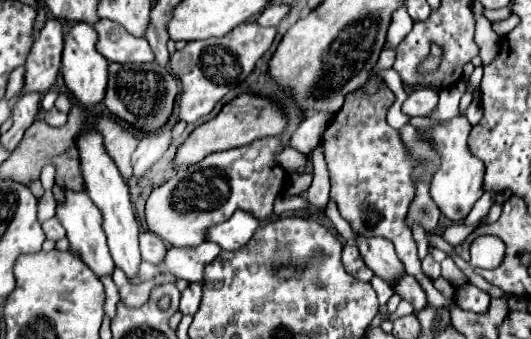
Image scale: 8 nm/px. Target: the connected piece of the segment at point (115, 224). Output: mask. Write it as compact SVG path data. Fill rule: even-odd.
M86 131L86 135L80 135L76 145L80 149L80 169L82 169L82 175L86 181L86 191L90 195L92 203L100 209L100 213L104 217L102 227L104 227L106 237L108 237L108 247L110 247L112 259L114 259L116 267L126 273L128 279L136 279L138 267L142 263L140 249L138 249L140 225L134 217L134 205L130 201L126 179L120 177L114 161L108 159L108 153L104 151L104 145L102 145L102 137L96 131Z

